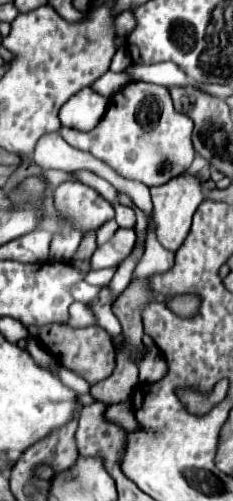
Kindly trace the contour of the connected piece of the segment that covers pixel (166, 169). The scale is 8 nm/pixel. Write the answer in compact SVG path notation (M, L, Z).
M141 81L129 83L129 87L113 95L107 113L95 129L77 131L61 127L59 133L75 149L91 153L125 179L141 181L147 187L157 187L183 175L195 159L195 147L191 143L193 121L175 111L167 87Z

